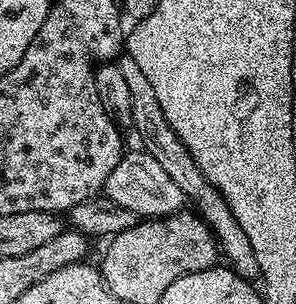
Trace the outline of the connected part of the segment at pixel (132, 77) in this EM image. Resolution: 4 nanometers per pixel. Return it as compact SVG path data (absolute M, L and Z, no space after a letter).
M124 54L119 57L118 63L124 75L126 87L130 90L130 114L132 115L130 128L131 131L134 130L140 135L140 140L144 143L141 144L143 151L151 154L162 165L162 170L166 170L166 174L170 174L170 178L174 178L178 190L182 190L182 194L191 203L192 200L196 203L195 211L212 229L219 249L222 251L223 259L224 256L228 259L225 260L227 267L231 268L233 272L237 272L243 280L255 281L260 275L258 258L254 258L250 238L246 238L242 226L238 226L238 218L234 218L226 198L208 181L206 174L202 174L202 170L198 170L198 162L194 162L194 158L188 147L182 142L182 138L178 138L178 134L174 134L170 122L166 122L166 114L162 114L162 106L158 106L154 86L150 86L150 78L146 78L146 73L140 69L138 62L134 62L134 58Z

